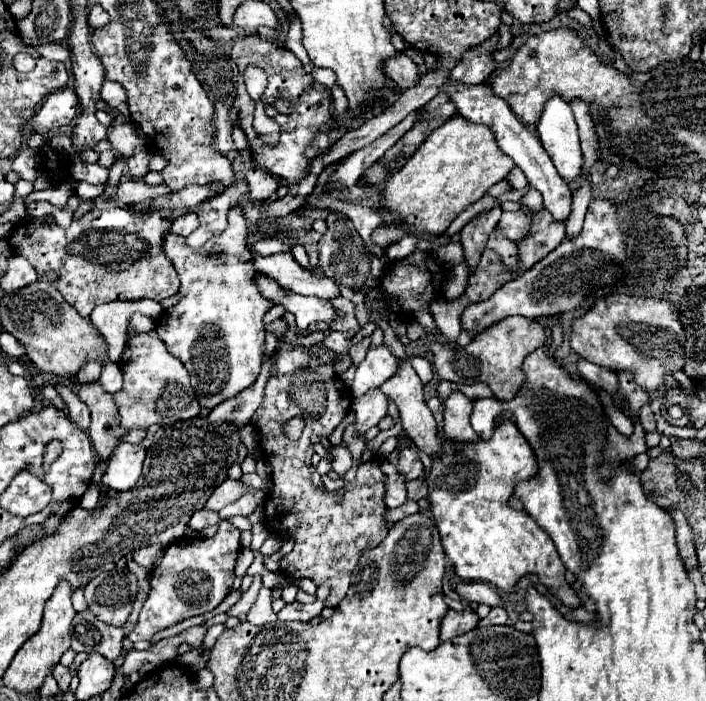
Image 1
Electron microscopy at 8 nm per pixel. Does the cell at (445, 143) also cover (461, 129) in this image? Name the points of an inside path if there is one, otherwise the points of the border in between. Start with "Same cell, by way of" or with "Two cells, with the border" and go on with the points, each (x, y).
Same cell, by way of (454, 139)

